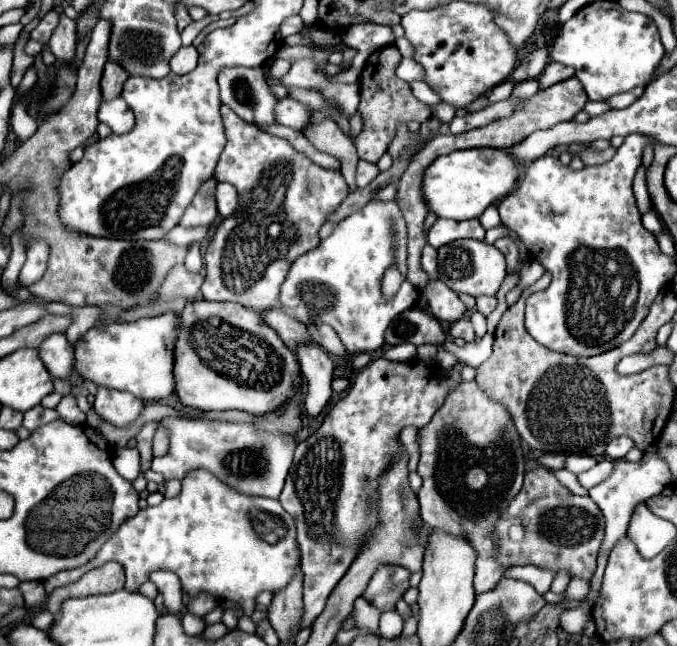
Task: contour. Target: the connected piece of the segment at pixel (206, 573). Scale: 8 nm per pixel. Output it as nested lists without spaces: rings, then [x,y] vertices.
[[[195,470],[189,472],[189,476],[183,480],[183,490],[177,498],[165,498],[159,506],[147,506],[145,510],[139,510],[139,514],[125,520],[119,526],[117,534],[113,534],[103,544],[103,548],[99,550],[93,562],[75,570],[63,570],[51,576],[49,580],[45,580],[43,586],[47,594],[51,594],[55,588],[67,586],[79,580],[91,568],[97,568],[111,560],[117,560],[125,568],[125,576],[127,576],[125,588],[131,592],[139,590],[139,586],[149,580],[149,574],[153,570],[171,570],[181,578],[183,590],[189,596],[207,592],[219,600],[235,600],[243,606],[243,610],[253,612],[255,596],[259,592],[263,590],[277,592],[279,588],[287,586],[287,580],[291,580],[291,576],[295,576],[295,568],[299,568],[299,544],[297,544],[293,518],[289,512],[283,510],[279,500],[243,496],[227,488],[223,482],[219,482],[211,472]]]

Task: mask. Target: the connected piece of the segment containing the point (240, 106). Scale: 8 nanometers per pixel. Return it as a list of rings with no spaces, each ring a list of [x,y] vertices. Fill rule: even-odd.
[[[221,68],[221,102],[251,124],[273,124],[277,98],[269,92],[263,68]]]

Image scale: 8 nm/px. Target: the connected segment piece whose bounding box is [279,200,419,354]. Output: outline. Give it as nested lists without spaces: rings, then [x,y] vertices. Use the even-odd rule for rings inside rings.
[[[371,200],[365,208],[351,214],[349,218],[341,220],[337,224],[337,228],[333,230],[333,234],[329,238],[321,240],[321,244],[317,248],[299,256],[291,264],[291,270],[289,270],[289,274],[281,286],[281,292],[279,292],[281,308],[305,326],[313,326],[313,324],[317,324],[317,320],[333,326],[335,332],[339,334],[341,342],[345,344],[347,352],[351,352],[351,354],[375,352],[385,344],[385,330],[387,330],[389,322],[399,312],[411,308],[419,300],[419,290],[407,278],[401,282],[401,288],[393,298],[385,298],[381,294],[383,274],[393,264],[399,264],[399,270],[403,276],[407,274],[407,230],[405,230],[405,222],[403,222],[399,204],[395,200]],[[395,246],[399,246],[399,252],[393,250]],[[317,290],[331,292],[331,300],[327,302],[325,298],[319,298]]]

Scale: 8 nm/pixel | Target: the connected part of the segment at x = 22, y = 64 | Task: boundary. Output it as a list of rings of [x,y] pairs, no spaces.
[[[22,32],[16,42],[12,65],[11,81],[21,81],[26,70],[34,63],[35,58],[28,56],[24,47],[30,38],[30,33]]]

